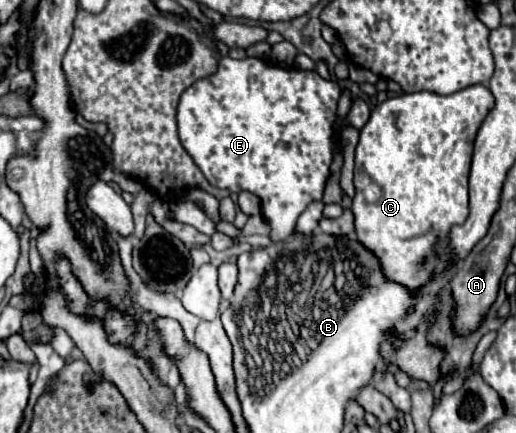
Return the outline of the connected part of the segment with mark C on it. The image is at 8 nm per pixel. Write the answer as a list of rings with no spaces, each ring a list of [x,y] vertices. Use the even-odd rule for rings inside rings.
[[[471,85],[465,87],[453,95],[435,95],[429,91],[419,91],[419,93],[402,93],[399,97],[387,99],[385,103],[381,103],[379,107],[375,107],[375,111],[371,113],[369,121],[365,123],[365,127],[361,129],[359,135],[359,143],[355,149],[355,197],[353,197],[353,215],[355,215],[355,229],[357,229],[357,239],[361,243],[365,243],[365,247],[369,247],[383,265],[385,277],[393,279],[409,289],[419,289],[421,285],[425,285],[431,277],[431,273],[437,273],[441,269],[447,267],[447,263],[451,261],[451,249],[449,249],[449,229],[451,225],[463,223],[469,215],[469,197],[467,197],[467,179],[469,179],[469,167],[471,167],[471,155],[473,155],[473,141],[475,135],[479,131],[479,125],[483,123],[483,119],[487,117],[487,113],[493,109],[493,95],[487,87],[483,85]]]

